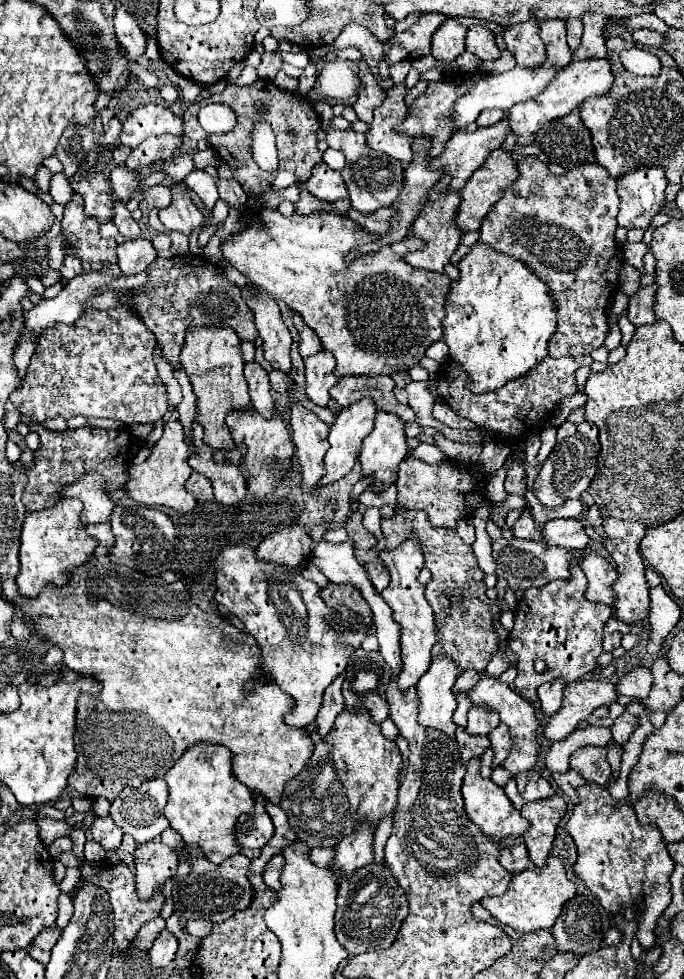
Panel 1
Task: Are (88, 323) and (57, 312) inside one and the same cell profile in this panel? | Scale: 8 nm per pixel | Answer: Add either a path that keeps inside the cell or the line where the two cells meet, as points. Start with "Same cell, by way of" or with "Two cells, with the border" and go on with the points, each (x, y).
Two cells, with the border (37, 341), (46, 329), (53, 328), (54, 325), (60, 323), (74, 324), (78, 320), (78, 317), (81, 317), (83, 315), (84, 311)

